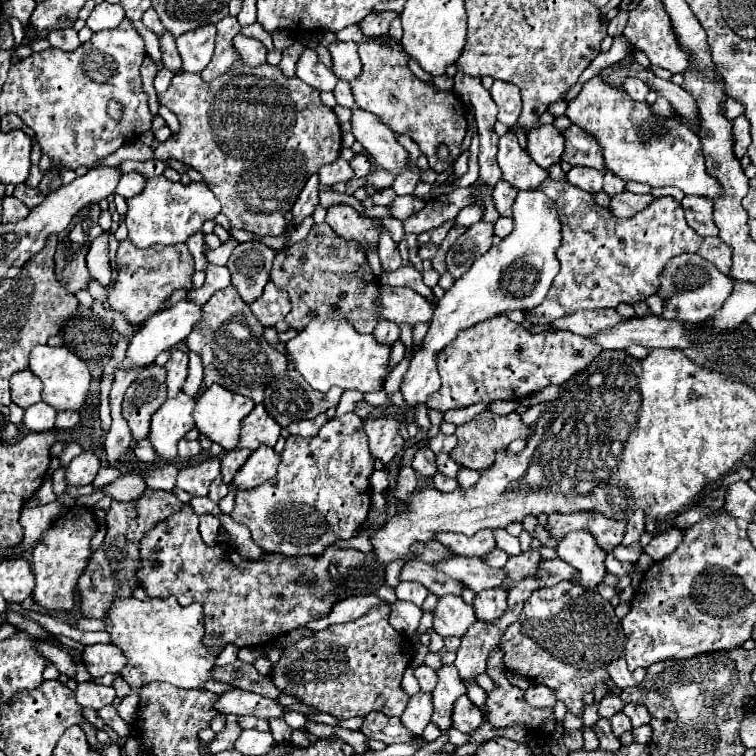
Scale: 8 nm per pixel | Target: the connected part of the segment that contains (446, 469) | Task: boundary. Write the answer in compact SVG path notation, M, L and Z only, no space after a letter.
M446 453L436 455L436 465L438 465L438 471L440 471L444 477L450 477L450 479L456 479L456 477L458 477L460 467L456 465L454 459L450 459L450 455L446 455Z

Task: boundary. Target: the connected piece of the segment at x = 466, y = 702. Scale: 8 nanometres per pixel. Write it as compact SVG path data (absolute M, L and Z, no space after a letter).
M462 695L454 703L454 715L452 715L452 719L454 719L454 723L452 723L454 729L458 729L462 733L468 733L468 735L474 733L480 727L480 723L484 721L480 709L468 699L468 695Z

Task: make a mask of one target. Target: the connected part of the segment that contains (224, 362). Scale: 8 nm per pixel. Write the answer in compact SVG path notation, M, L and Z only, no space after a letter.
M234 287L220 289L208 299L204 315L188 335L186 343L190 351L196 351L202 357L206 387L218 383L228 391L250 397L254 403L262 403L264 385L288 365L286 357L264 339L264 327L256 323L250 305L242 301Z

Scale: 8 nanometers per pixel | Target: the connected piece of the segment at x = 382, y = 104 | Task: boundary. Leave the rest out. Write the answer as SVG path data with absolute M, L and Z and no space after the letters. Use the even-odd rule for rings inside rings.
M360 41L358 47L364 69L362 75L350 83L356 105L360 109L376 113L382 123L386 123L392 131L410 135L418 143L422 153L428 157L428 163L434 171L442 173L452 167L462 151L460 145L468 129L466 107L458 99L458 95L452 91L434 91L424 81L420 81L408 69L408 59L398 49L388 49L386 45L380 45L380 41ZM390 95L398 99L396 105L388 101ZM440 143L446 143L450 147L450 157L446 161L438 159L436 155L436 147Z

